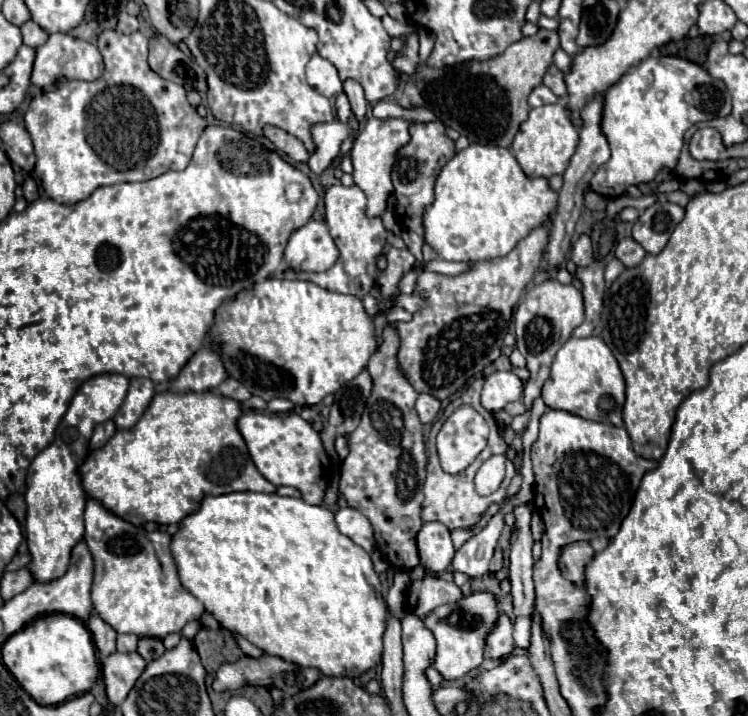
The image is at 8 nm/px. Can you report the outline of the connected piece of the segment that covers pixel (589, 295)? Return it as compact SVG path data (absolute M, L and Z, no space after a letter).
M594 260L592 266L576 270L576 278L580 278L582 284L584 284L582 296L584 296L584 306L586 306L586 320L572 332L574 338L592 336L592 330L600 320L603 296L606 291L606 286L604 286L604 266L606 264L602 260Z

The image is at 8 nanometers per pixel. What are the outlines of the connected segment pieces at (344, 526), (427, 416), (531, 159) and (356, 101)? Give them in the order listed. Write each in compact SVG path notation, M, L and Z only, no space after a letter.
M350 506L340 508L336 512L336 526L344 536L348 536L358 546L362 546L366 552L374 552L376 542L374 542L372 524L368 522L364 514L360 514L360 510L350 508Z
M420 394L416 400L416 412L424 424L432 422L440 412L440 400L432 398L432 394Z
M556 102L530 110L528 120L522 122L512 142L512 154L516 156L528 178L538 178L538 176L550 178L554 174L564 174L576 150L576 144L578 144L578 128L572 122L572 110L564 102Z
M346 80L344 82L344 92L346 92L348 100L350 100L350 106L352 106L352 112L354 112L356 120L362 122L364 116L366 116L366 110L368 110L368 102L364 98L362 86L358 82L354 82L354 80Z

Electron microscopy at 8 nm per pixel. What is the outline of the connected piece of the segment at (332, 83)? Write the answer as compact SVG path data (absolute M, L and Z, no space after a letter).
M314 54L310 62L306 64L306 78L308 78L308 84L322 96L330 98L342 92L338 70L328 60L324 60L320 54Z

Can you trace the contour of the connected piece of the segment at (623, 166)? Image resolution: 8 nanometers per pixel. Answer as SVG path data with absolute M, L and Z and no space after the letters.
M678 56L646 58L606 90L602 132L608 138L612 156L592 176L590 190L614 200L632 184L652 182L662 168L674 170L684 132L696 122L728 116L730 110L728 88L722 80L712 78L700 64Z

